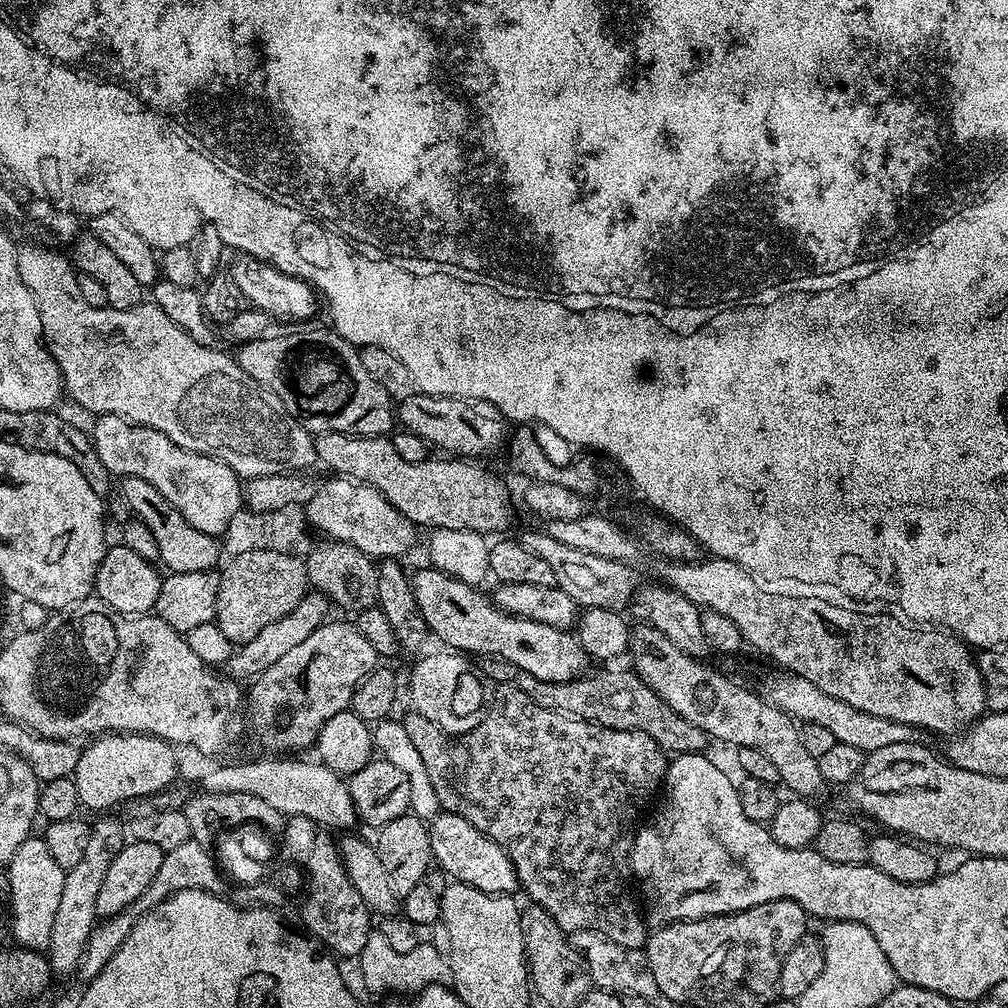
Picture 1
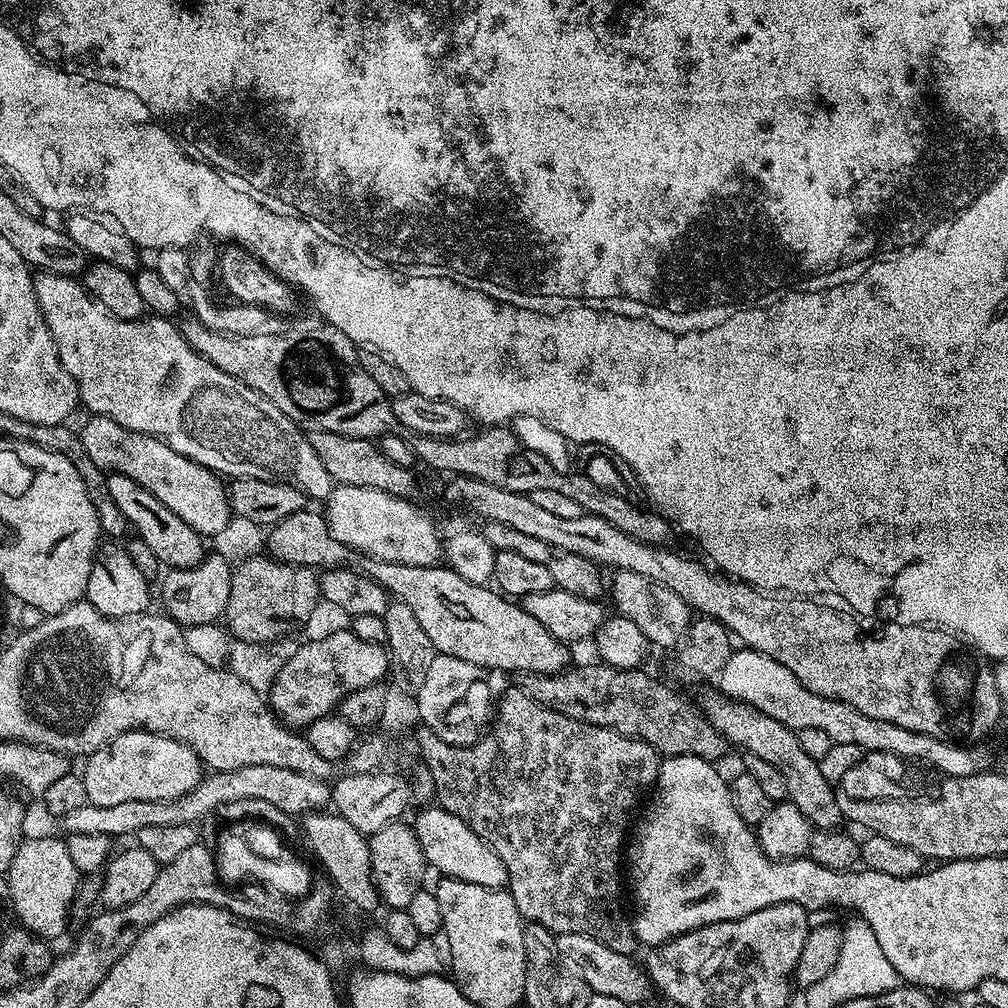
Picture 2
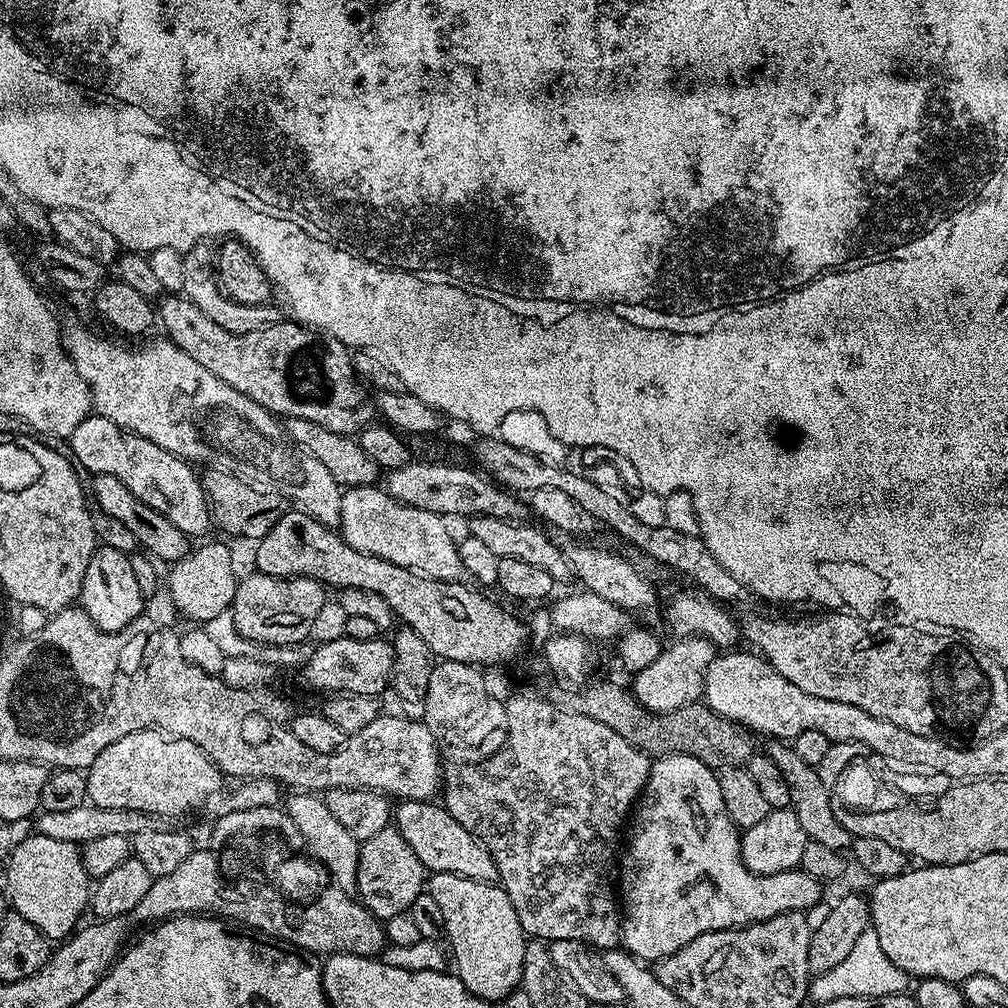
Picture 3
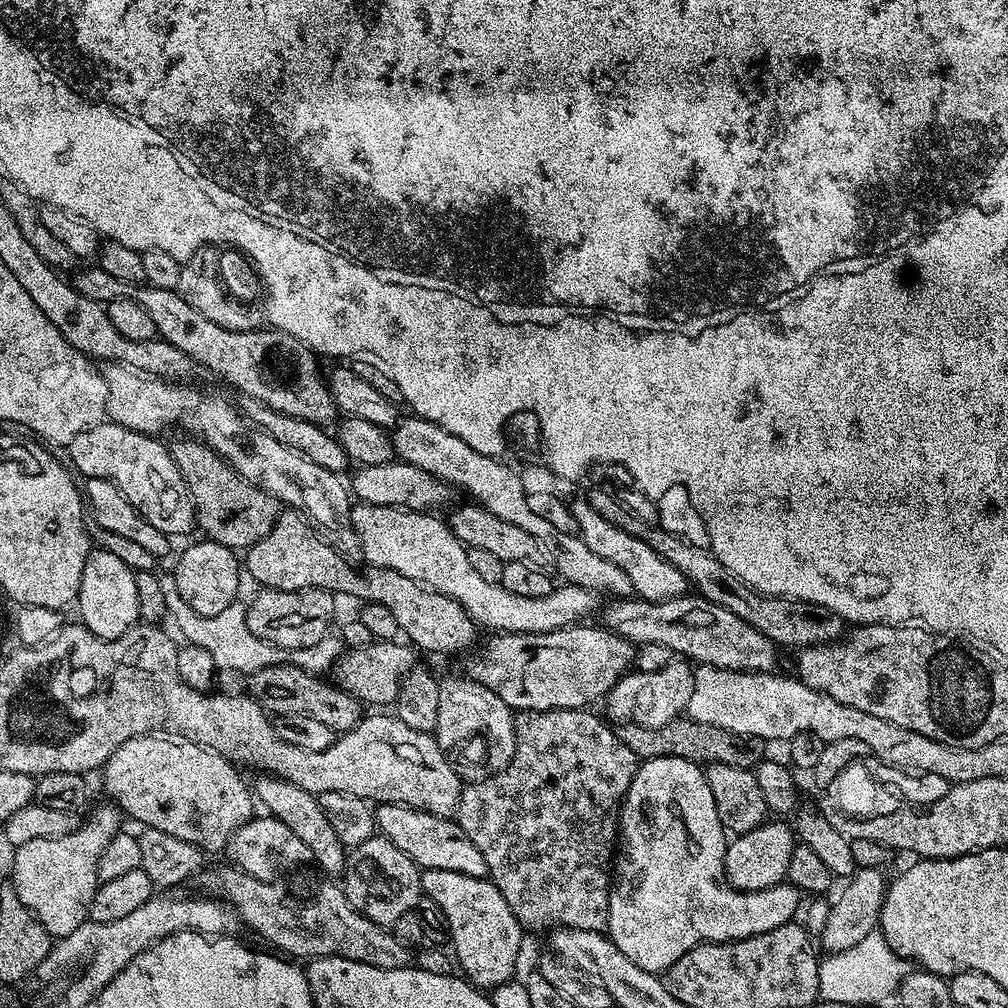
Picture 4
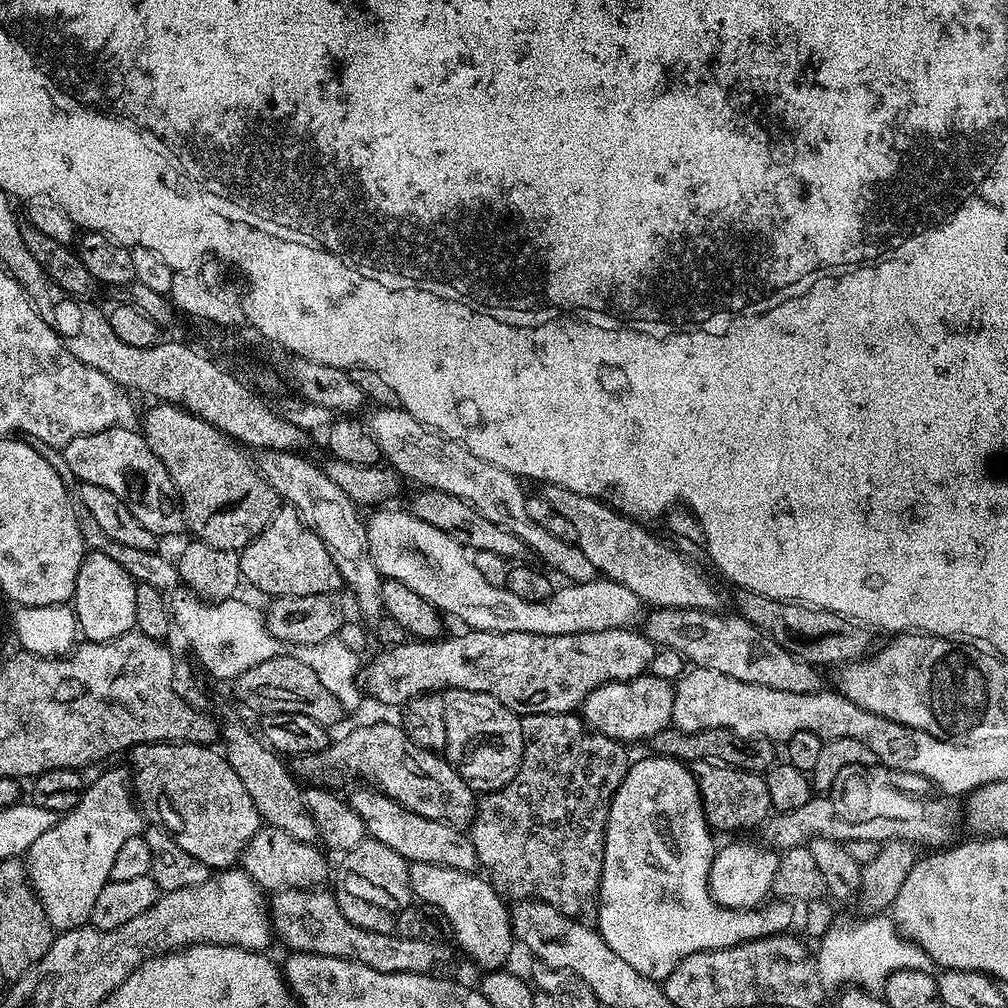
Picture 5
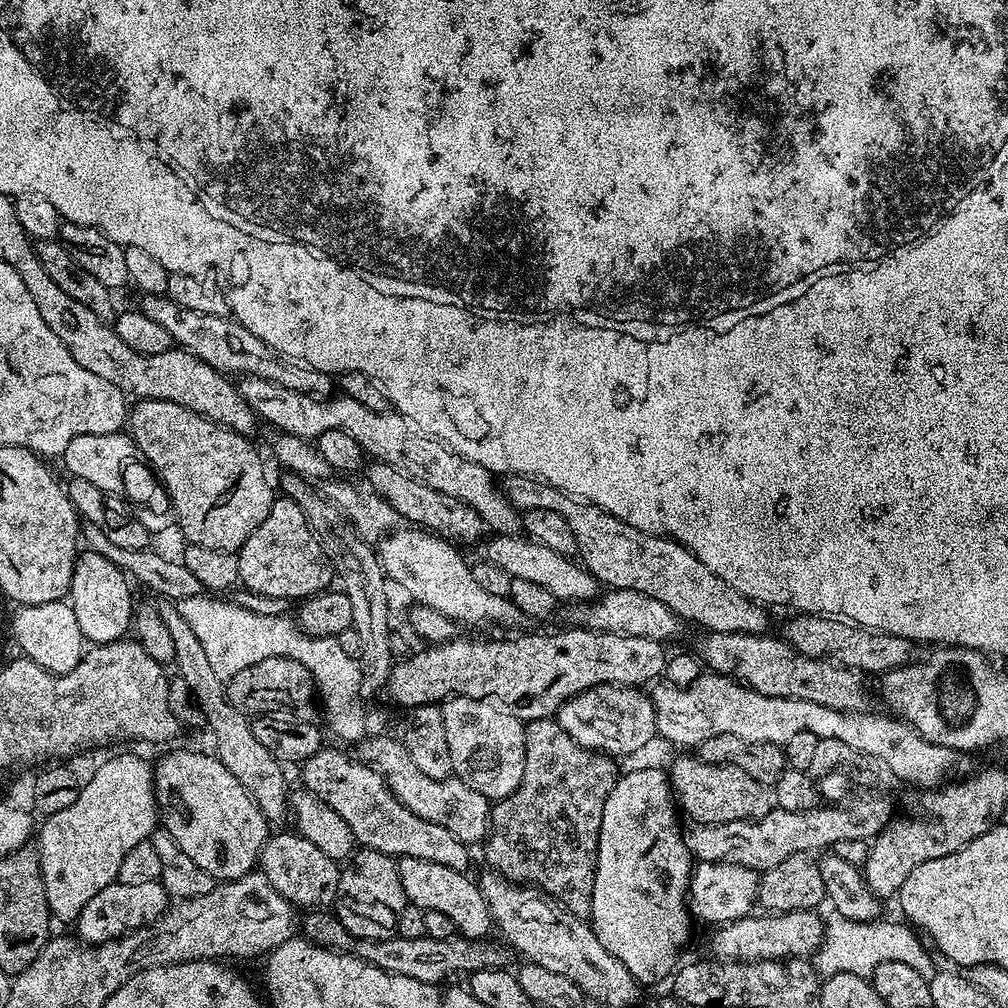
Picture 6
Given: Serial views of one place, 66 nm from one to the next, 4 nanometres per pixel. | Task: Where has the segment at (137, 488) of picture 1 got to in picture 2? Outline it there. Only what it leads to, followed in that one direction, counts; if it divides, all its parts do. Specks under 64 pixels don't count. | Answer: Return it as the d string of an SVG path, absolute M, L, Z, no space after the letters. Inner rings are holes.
M117 472L111 473L108 476L108 490L110 498L114 498L114 506L118 506L118 510L122 510L122 514L128 520L129 529L142 542L146 542L146 546L150 546L154 558L158 558L158 562L165 569L193 568L204 561L205 537L186 526L186 522L182 522L182 518L178 518L178 514L174 514L170 506L162 506L162 502L158 502L158 498L150 494L150 490L138 486L134 478L126 478L126 474Z

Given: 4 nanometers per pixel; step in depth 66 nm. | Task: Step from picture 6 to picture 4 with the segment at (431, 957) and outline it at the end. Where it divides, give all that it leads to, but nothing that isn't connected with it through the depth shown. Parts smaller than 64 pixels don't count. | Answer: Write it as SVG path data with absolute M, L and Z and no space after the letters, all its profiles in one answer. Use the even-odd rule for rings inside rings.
M205 867L198 876L204 887L201 889L211 897L231 904L243 927L245 924L253 928L266 943L273 944L268 945L273 949L292 958L341 956L366 966L378 966L382 970L402 968L409 963L409 945L398 942L398 938L394 938L385 925L370 922L370 918L354 910L354 906L350 906L344 897L344 889L339 883L324 884L314 889L312 896L295 896L281 882L259 880L239 867L227 867Z

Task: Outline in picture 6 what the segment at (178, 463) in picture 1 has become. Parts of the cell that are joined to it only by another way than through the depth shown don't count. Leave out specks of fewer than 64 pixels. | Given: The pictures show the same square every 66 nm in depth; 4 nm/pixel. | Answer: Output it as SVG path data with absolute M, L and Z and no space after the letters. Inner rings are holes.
M127 431L111 432L110 434L82 434L66 446L62 457L62 463L68 467L69 477L77 476L85 482L91 482L93 486L98 486L98 490L109 494L125 494L137 488L144 492L148 501L145 504L131 505L132 515L142 526L146 526L149 534L164 532L168 527L173 527L174 517L172 515L172 503L164 489L161 488L156 473L148 464L147 460L141 456L133 442L131 435Z

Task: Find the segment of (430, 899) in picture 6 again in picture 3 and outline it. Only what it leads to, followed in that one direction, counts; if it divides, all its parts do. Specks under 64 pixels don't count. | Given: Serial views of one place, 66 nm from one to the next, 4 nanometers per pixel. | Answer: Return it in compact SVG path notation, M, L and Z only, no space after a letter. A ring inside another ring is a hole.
M433 872L427 877L426 891L432 895L434 902L438 902L438 907L442 909L442 918L446 918L444 931L446 944L450 949L450 960L454 965L455 976L464 983L466 990L470 990L470 994L474 994L478 998L493 1002L502 1001L511 992L517 991L520 988L520 979L524 969L526 937L518 914L499 883L471 880L449 872Z

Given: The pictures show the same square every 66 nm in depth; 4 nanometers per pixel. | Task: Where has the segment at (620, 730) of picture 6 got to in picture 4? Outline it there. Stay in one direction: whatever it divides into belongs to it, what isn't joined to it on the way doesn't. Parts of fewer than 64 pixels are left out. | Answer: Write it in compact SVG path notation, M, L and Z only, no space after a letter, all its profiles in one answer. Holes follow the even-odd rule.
M673 658L662 670L642 672L629 671L620 679L606 697L607 719L627 722L638 726L661 728L666 722L677 719L687 709L690 694L694 692L694 668L687 659ZM612 719L612 720L611 720Z

